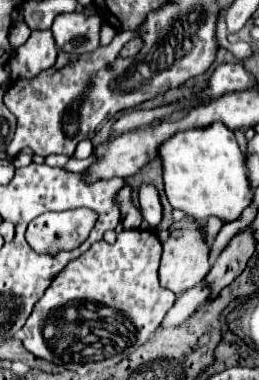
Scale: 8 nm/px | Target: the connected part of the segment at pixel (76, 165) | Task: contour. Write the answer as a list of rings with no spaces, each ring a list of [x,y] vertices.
[[[91,154],[91,156],[85,158],[85,160],[75,160],[75,158],[71,158],[71,160],[65,164],[65,170],[83,172],[83,170],[87,170],[89,166],[93,166],[93,162],[97,162],[97,154]]]

